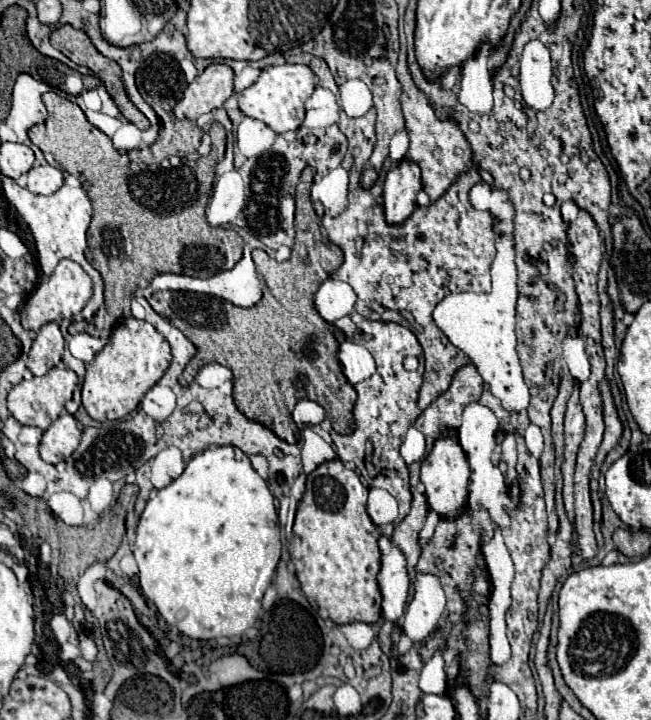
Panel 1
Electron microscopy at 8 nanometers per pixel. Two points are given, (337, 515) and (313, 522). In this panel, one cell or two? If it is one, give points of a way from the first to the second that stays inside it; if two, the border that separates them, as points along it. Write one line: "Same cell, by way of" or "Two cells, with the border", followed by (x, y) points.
Same cell, by way of (325, 517)

